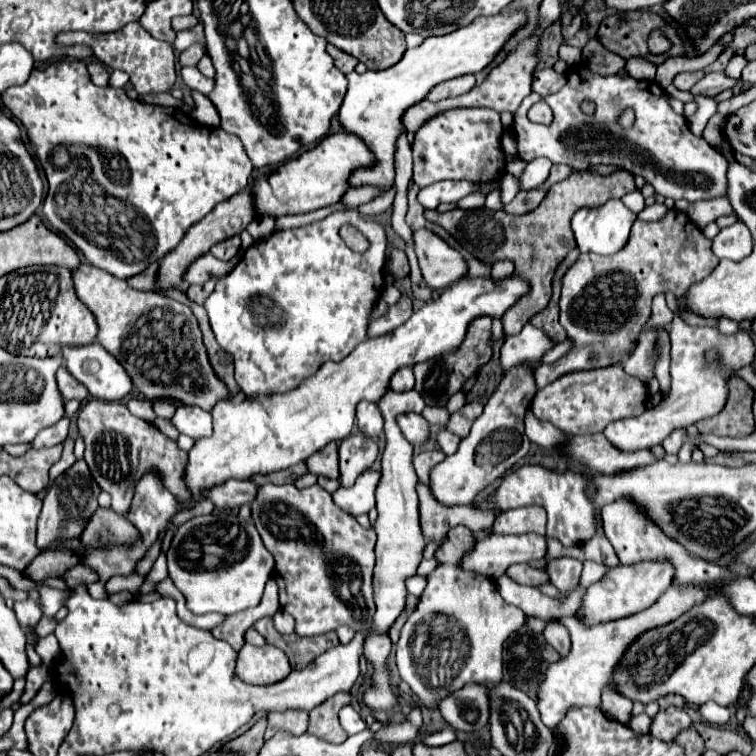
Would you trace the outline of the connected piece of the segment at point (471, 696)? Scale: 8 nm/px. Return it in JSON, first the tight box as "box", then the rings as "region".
{"box":[439,685,489,733],"region":[[[467,685],[439,703],[443,719],[457,731],[477,733],[489,723],[489,689]]]}

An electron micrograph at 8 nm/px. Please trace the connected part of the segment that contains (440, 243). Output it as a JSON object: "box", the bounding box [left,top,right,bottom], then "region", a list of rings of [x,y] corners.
{"box":[413,229,467,289],"region":[[[429,229],[413,231],[413,247],[423,279],[431,289],[445,289],[467,273],[461,253]]]}

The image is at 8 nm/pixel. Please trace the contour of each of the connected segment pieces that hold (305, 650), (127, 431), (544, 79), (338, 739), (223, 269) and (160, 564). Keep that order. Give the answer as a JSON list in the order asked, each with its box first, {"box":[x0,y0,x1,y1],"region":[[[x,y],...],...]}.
[{"box":[255,617,339,671],"region":[[[269,617],[257,621],[255,629],[265,637],[265,641],[269,645],[275,645],[275,647],[285,651],[285,655],[291,661],[293,671],[307,667],[307,663],[311,663],[315,657],[319,657],[323,651],[327,651],[327,647],[339,645],[339,637],[335,631],[331,631],[327,635],[317,635],[317,637],[299,637],[295,633],[293,635],[281,635],[275,631]]]},{"box":[79,399,191,515],"region":[[[91,399],[79,411],[79,431],[85,441],[85,461],[97,485],[111,495],[111,509],[125,515],[133,501],[133,489],[137,481],[149,473],[157,471],[161,479],[167,481],[167,489],[179,499],[179,503],[191,503],[191,491],[185,485],[187,453],[177,447],[175,441],[167,439],[151,423],[131,415],[121,401],[101,401]]]},{"box":[531,69,565,95],"region":[[[539,69],[533,73],[533,83],[531,83],[531,89],[539,95],[551,95],[555,91],[559,91],[565,83],[565,75],[561,73],[555,73],[553,69]]]},{"box":[307,693,351,743],"region":[[[351,693],[333,695],[331,699],[317,705],[309,712],[307,733],[319,735],[319,739],[325,739],[329,743],[343,743],[347,739],[347,733],[339,725],[339,711],[345,705],[351,705]]]},{"box":[183,253,237,285],"region":[[[203,253],[201,257],[197,257],[185,271],[183,279],[193,285],[193,283],[205,283],[207,279],[211,277],[223,277],[227,275],[235,265],[237,265],[237,259],[231,259],[231,261],[219,261],[215,259],[211,253]]]},{"box":[141,551,167,593],"region":[[[161,551],[161,555],[157,557],[153,569],[149,571],[149,575],[145,577],[145,583],[141,587],[141,593],[151,593],[155,591],[155,583],[159,583],[161,579],[167,577],[167,557],[165,557],[165,551]]]}]

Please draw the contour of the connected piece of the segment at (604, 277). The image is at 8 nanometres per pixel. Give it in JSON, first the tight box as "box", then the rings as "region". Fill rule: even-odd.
{"box":[535,209,719,387],"region":[[[669,209],[663,219],[653,221],[653,223],[637,219],[627,245],[615,255],[609,255],[609,257],[601,257],[595,253],[579,255],[577,263],[563,277],[563,291],[561,291],[561,303],[559,303],[561,325],[565,327],[567,337],[573,341],[573,347],[553,365],[535,367],[537,387],[545,387],[547,383],[553,383],[555,379],[571,371],[591,371],[591,369],[605,369],[605,367],[621,365],[635,351],[637,337],[643,331],[643,325],[651,317],[653,297],[659,293],[671,291],[677,299],[677,307],[683,309],[685,305],[681,301],[687,295],[689,287],[709,277],[715,265],[719,265],[719,259],[711,251],[711,241],[689,219],[689,215],[679,209]]]}

